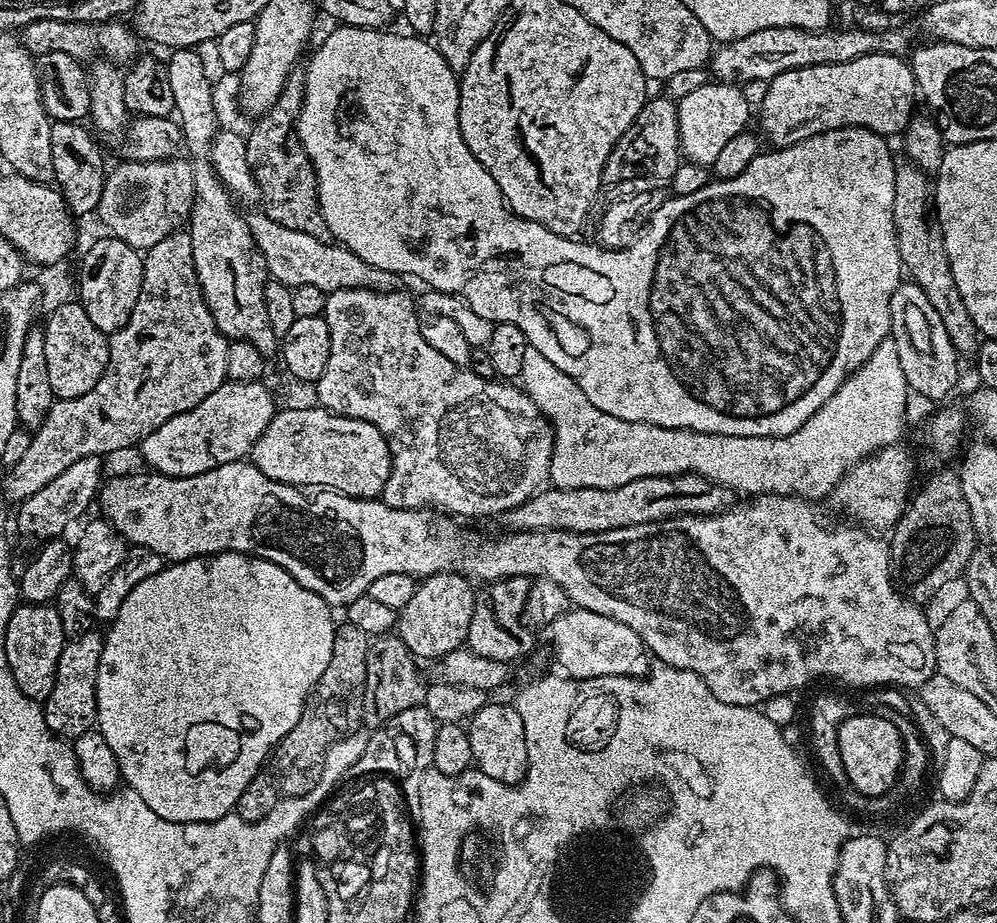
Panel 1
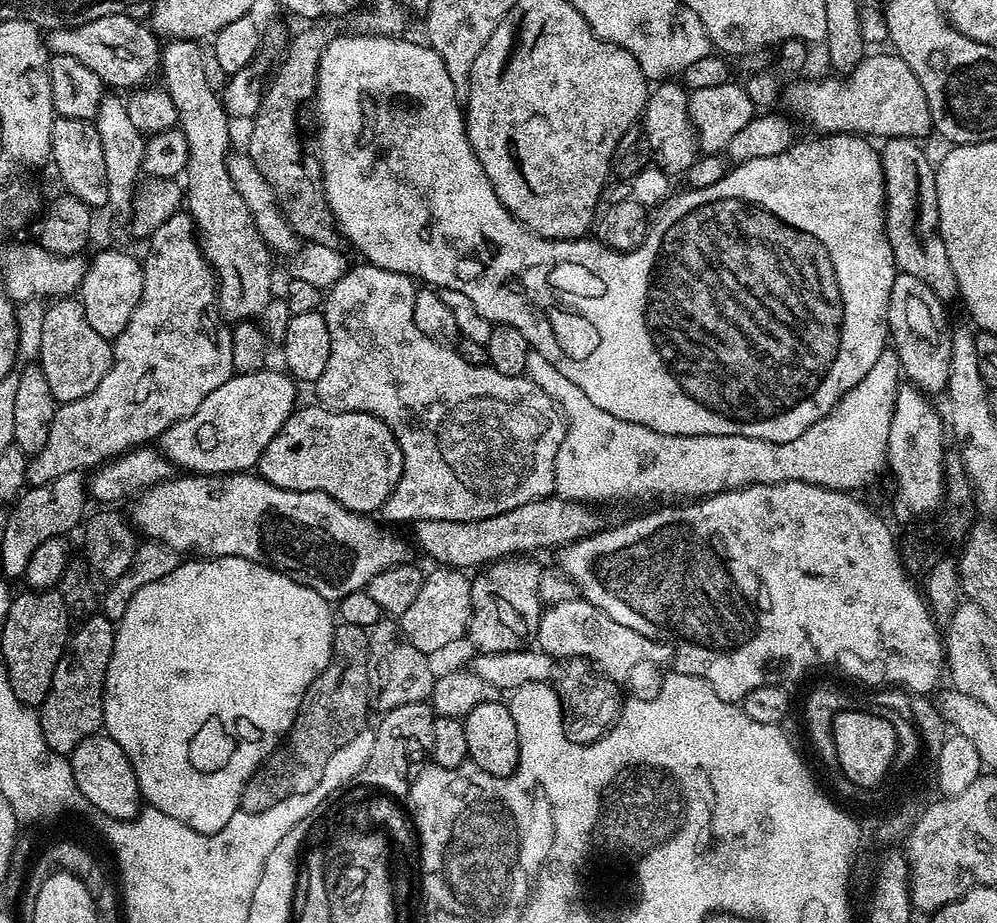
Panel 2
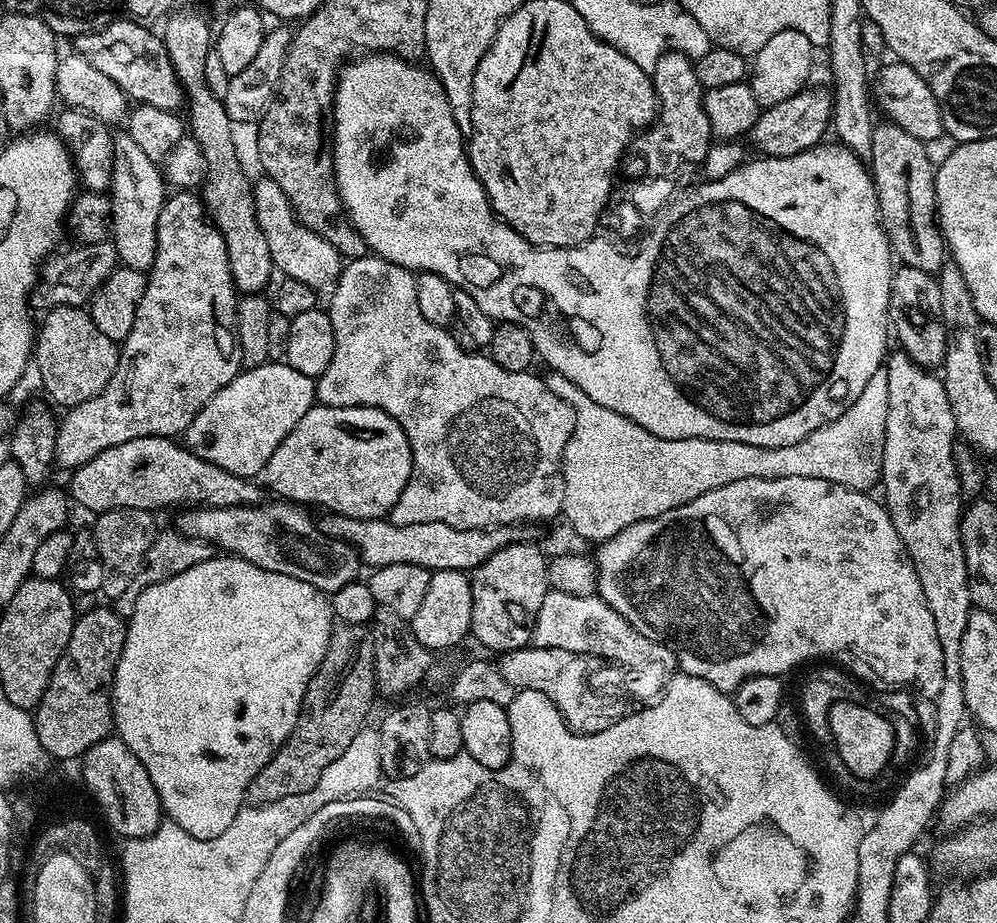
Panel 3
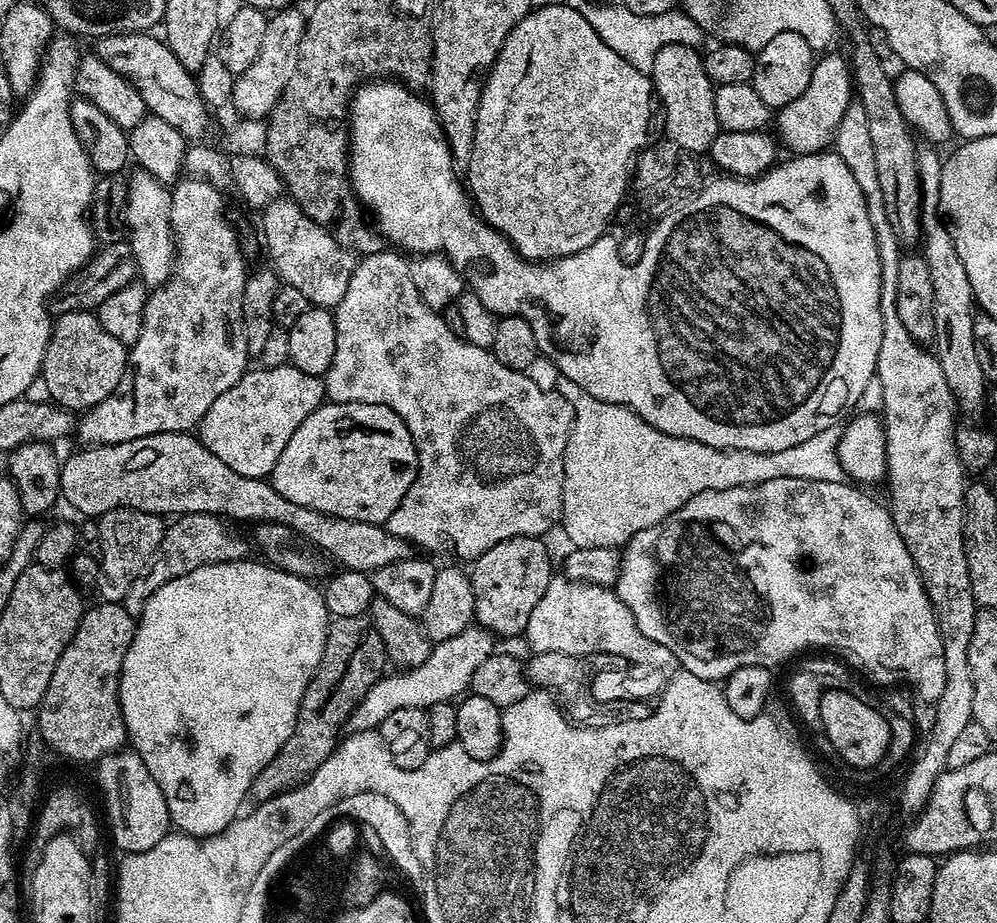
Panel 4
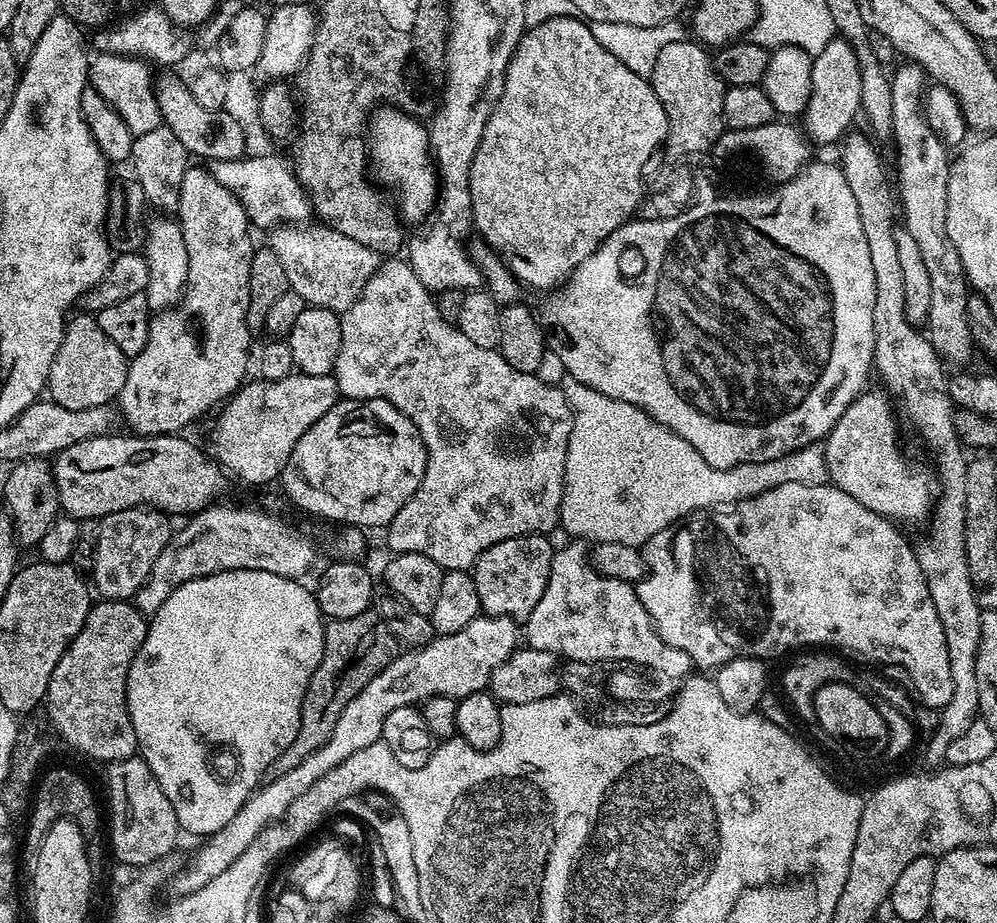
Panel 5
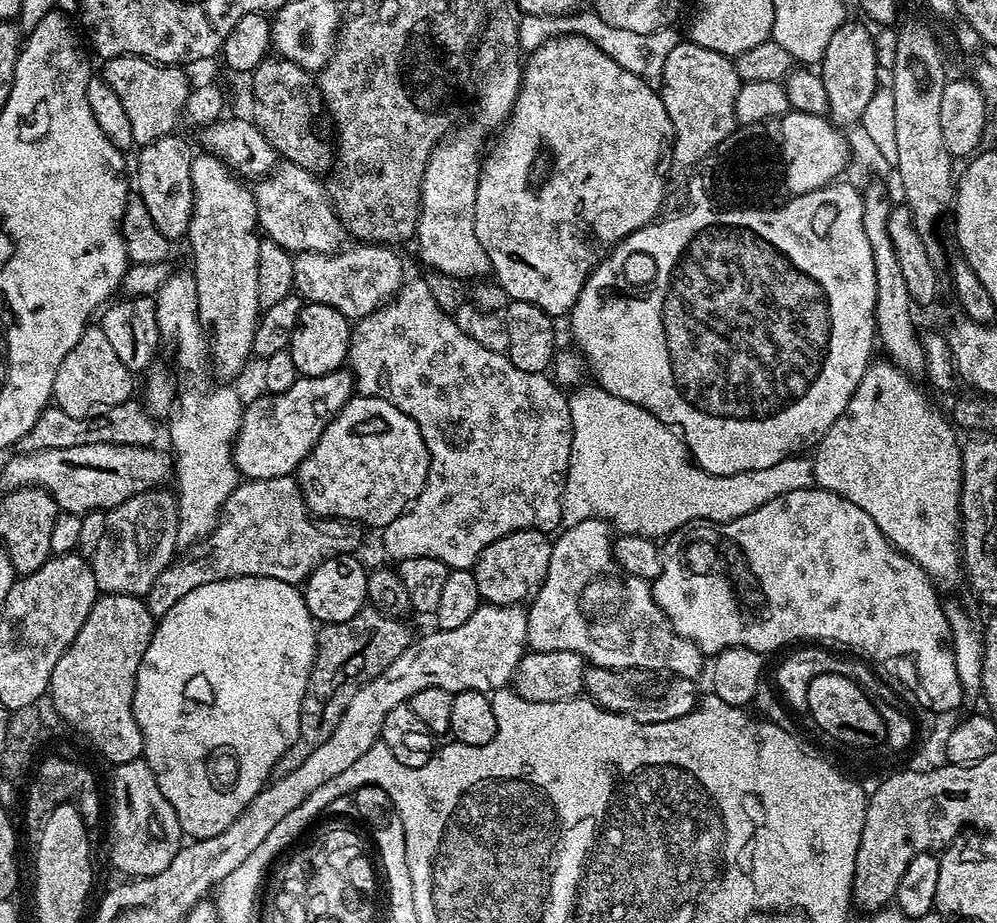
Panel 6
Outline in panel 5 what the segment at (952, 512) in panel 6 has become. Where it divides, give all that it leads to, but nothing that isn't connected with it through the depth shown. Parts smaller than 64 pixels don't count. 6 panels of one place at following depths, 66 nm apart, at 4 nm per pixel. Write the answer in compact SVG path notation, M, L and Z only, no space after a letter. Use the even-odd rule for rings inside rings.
M861 392L829 430L822 444L828 479L838 490L846 490L846 494L858 498L862 506L874 510L874 514L901 525L916 524L935 508L940 482L929 469L928 473L904 457L900 449L900 428L896 425L897 409L893 401L880 392Z

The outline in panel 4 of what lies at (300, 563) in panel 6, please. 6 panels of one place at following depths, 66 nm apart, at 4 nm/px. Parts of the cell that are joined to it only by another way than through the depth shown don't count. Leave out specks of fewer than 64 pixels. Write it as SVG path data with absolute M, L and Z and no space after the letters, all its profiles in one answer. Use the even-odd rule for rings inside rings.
M194 512L181 515L171 523L165 527L162 542L158 542L158 550L154 550L147 570L134 578L134 586L130 586L130 590L124 595L122 603L126 614L137 618L143 616L146 602L151 600L153 594L174 578L182 578L182 574L192 574L202 566L218 562L242 560L249 555L247 542L238 533L231 532L227 528L229 525L221 517Z

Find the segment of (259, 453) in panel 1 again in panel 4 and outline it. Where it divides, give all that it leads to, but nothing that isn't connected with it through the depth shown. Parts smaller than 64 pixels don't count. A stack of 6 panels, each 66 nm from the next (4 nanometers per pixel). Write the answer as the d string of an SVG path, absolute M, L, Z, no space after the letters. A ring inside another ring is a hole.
M325 402L306 418L306 422L302 422L302 426L298 426L298 430L294 430L278 462L274 462L270 482L274 490L278 490L282 498L294 502L294 506L306 506L322 514L384 526L390 514L398 510L398 502L406 498L406 490L410 490L417 474L418 454L410 430L406 430L402 418L398 418L390 406L370 402Z

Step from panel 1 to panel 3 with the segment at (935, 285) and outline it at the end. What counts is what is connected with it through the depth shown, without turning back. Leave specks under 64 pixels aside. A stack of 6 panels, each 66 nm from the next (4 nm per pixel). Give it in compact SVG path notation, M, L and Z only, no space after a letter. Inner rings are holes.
M891 122L877 123L872 130L870 161L872 181L880 207L880 224L892 247L893 257L903 267L939 273L946 260L946 245L936 214L936 168L928 157L925 141L914 138Z

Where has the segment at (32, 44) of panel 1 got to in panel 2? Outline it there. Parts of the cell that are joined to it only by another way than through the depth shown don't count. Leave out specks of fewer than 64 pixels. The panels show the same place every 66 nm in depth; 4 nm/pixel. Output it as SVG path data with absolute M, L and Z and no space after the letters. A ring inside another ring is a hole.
M124 13L107 15L93 22L83 23L73 28L54 28L47 33L47 50L52 56L78 58L82 66L87 66L98 74L105 85L112 90L135 90L147 85L160 67L161 41L147 23L140 23L137 17Z

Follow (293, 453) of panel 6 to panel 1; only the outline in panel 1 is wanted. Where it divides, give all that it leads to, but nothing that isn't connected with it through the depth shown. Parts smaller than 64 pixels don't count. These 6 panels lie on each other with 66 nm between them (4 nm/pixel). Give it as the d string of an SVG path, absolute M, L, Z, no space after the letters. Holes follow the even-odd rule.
M258 380L225 382L214 394L202 398L198 406L170 418L170 422L162 422L138 445L141 458L149 464L145 465L164 476L193 476L226 466L226 462L245 459L278 411L266 385Z

